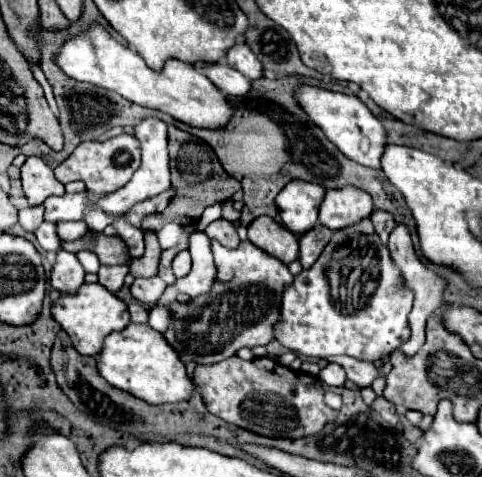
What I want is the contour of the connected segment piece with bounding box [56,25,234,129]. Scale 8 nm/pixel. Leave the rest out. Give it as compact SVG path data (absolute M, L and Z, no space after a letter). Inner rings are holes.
M92 25L88 35L84 37L66 41L60 49L56 63L66 75L78 81L86 81L86 83L110 89L132 103L168 113L176 121L182 121L190 127L224 129L234 115L226 95L214 83L210 83L200 69L186 65L182 61L170 59L166 61L164 69L156 73L142 61L142 57L134 49L120 45L100 25Z

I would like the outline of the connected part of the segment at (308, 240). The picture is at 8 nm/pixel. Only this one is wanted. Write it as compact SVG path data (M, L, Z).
M316 225L314 229L310 229L310 233L304 233L300 237L300 257L298 259L304 269L310 269L314 265L322 249L330 243L330 237L332 237L330 229L322 229L322 225Z

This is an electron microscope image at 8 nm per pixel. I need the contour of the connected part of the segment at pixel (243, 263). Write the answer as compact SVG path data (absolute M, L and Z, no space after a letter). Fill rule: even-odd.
M212 241L212 253L218 277L208 297L200 295L188 299L188 303L174 303L170 307L172 321L162 333L182 363L210 365L236 355L242 347L268 345L274 339L282 293L294 281L286 265L274 261L250 241L242 241L236 249L226 249Z

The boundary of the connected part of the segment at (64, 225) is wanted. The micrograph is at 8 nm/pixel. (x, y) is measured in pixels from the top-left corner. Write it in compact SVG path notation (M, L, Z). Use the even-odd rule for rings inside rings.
M84 221L76 222L57 222L56 223L57 234L63 241L74 241L80 238L88 227Z

